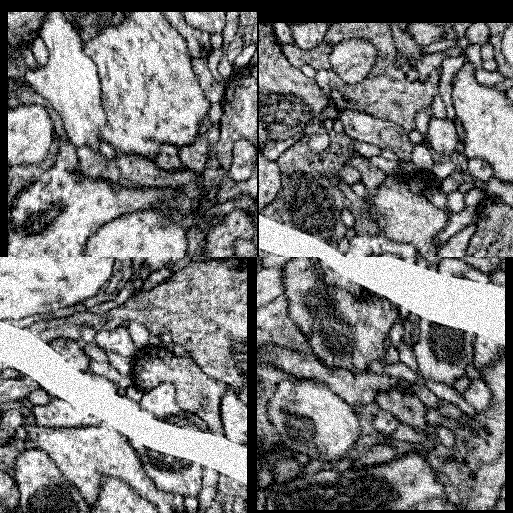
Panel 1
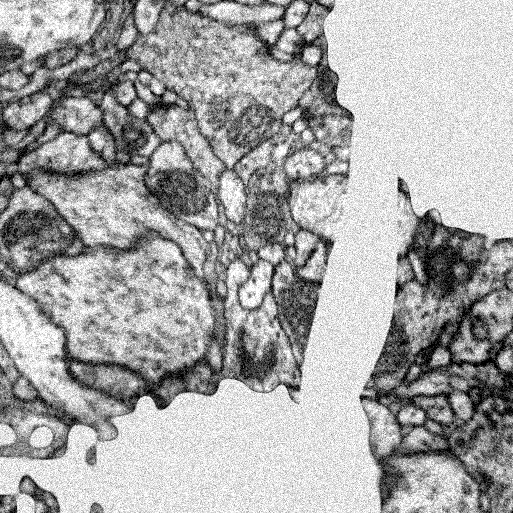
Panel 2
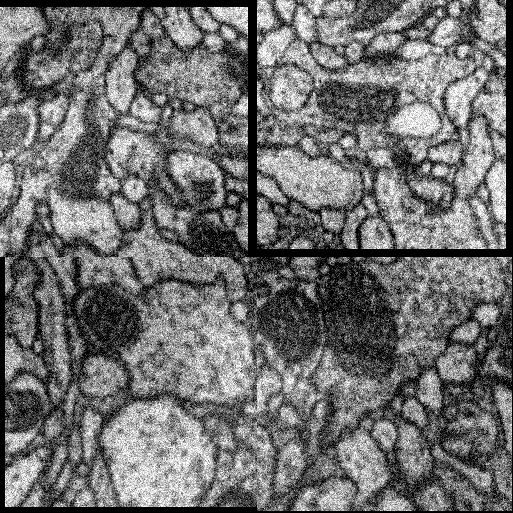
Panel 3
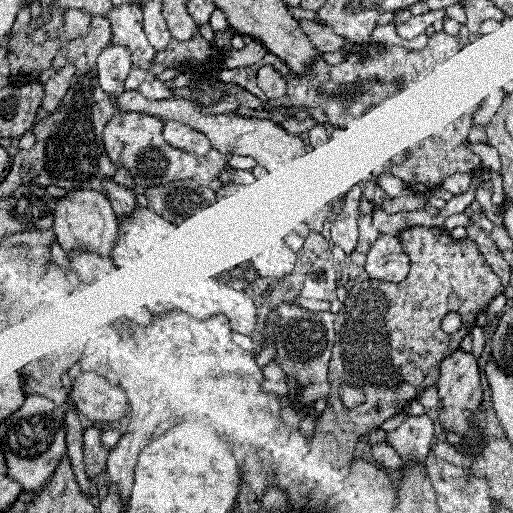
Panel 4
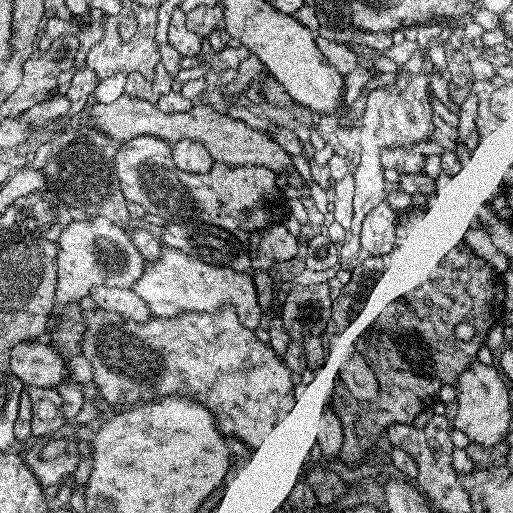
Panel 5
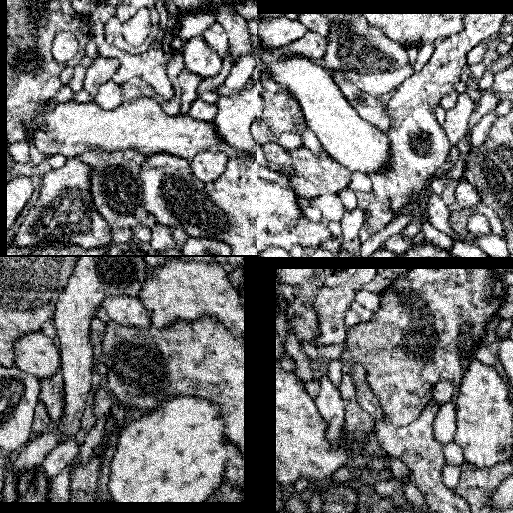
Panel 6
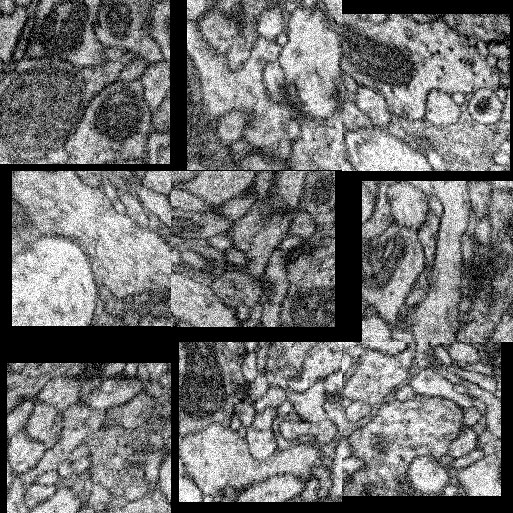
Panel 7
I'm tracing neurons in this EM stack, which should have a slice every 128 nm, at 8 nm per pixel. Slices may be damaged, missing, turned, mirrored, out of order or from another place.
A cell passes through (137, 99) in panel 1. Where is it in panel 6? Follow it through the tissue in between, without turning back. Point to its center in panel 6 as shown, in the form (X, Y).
(200, 358)

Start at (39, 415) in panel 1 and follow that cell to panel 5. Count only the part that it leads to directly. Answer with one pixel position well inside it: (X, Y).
(95, 252)

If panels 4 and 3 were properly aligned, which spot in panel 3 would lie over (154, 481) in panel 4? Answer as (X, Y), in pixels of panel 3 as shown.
(139, 453)

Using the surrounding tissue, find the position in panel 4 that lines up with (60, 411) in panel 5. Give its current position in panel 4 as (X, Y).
(107, 440)

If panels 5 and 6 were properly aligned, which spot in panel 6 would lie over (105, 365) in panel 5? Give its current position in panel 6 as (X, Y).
(108, 360)

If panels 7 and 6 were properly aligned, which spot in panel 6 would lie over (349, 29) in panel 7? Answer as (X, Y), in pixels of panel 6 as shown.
(189, 193)

